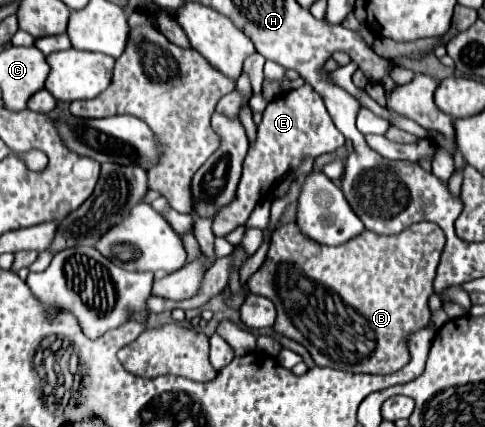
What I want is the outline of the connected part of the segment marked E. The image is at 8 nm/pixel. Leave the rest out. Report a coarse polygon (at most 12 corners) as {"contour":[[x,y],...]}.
{"contour":[[304,83],[262,113],[214,237],[246,223],[272,185],[344,135]]}

